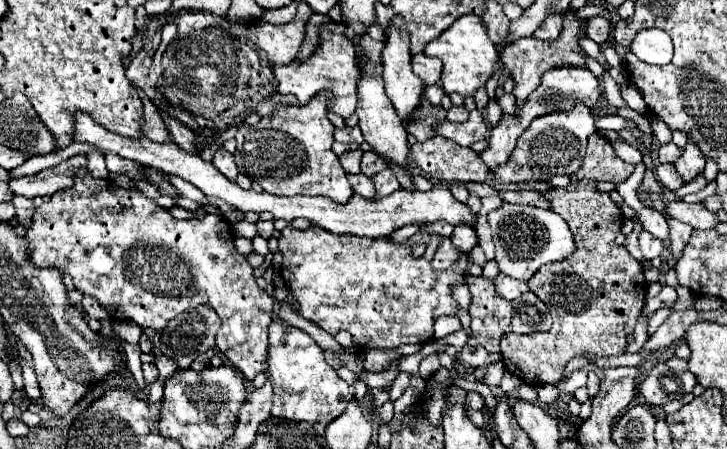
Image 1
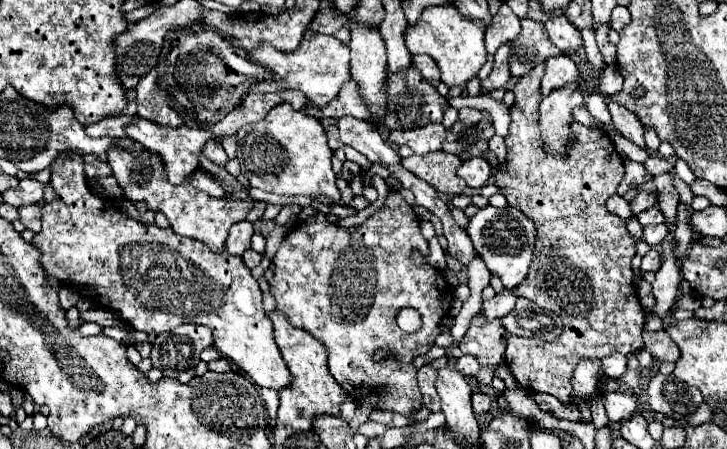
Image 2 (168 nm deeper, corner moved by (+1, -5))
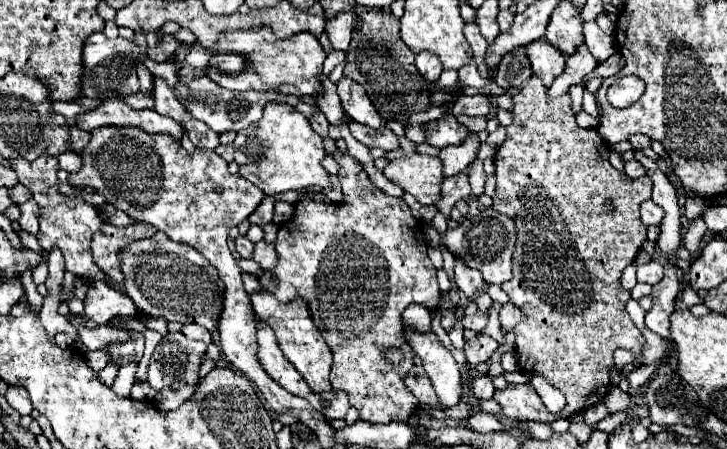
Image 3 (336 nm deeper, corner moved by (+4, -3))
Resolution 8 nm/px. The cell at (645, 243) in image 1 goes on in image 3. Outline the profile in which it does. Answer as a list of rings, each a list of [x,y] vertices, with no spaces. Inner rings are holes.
[[[652,259],[650,263],[638,265],[638,281],[640,281],[640,283],[656,285],[662,277],[664,277],[664,271],[662,271],[662,263],[660,263],[660,261]]]

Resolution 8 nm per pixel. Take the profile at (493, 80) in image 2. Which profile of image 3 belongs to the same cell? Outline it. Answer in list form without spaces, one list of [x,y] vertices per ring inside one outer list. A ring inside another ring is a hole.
[[[468,131],[468,137],[464,139],[464,143],[460,145],[448,145],[444,149],[440,149],[440,159],[444,163],[444,175],[456,175],[460,171],[464,171],[472,159],[478,155],[480,151],[480,141],[478,141],[478,133],[476,131]]]

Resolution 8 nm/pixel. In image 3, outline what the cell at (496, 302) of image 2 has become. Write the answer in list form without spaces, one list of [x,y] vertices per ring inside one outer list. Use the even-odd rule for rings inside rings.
[[[478,309],[474,315],[470,315],[470,317],[464,319],[464,327],[472,329],[476,333],[480,333],[486,327],[486,323],[488,323],[488,313],[482,311],[482,309]]]

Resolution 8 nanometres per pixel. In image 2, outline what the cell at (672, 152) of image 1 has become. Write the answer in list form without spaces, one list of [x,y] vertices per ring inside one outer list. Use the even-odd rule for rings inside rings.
[[[649,157],[643,165],[645,165],[647,173],[653,175],[653,177],[655,175],[661,175],[661,173],[667,173],[667,171],[673,169],[673,163],[667,161],[667,159],[663,159],[663,157]]]

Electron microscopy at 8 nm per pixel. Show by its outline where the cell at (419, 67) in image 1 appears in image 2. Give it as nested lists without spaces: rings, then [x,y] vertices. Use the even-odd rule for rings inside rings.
[[[415,55],[413,61],[415,61],[417,69],[421,71],[423,79],[427,79],[433,87],[437,87],[441,83],[441,79],[439,79],[439,67],[437,67],[437,63],[431,57],[427,57],[427,55]]]

